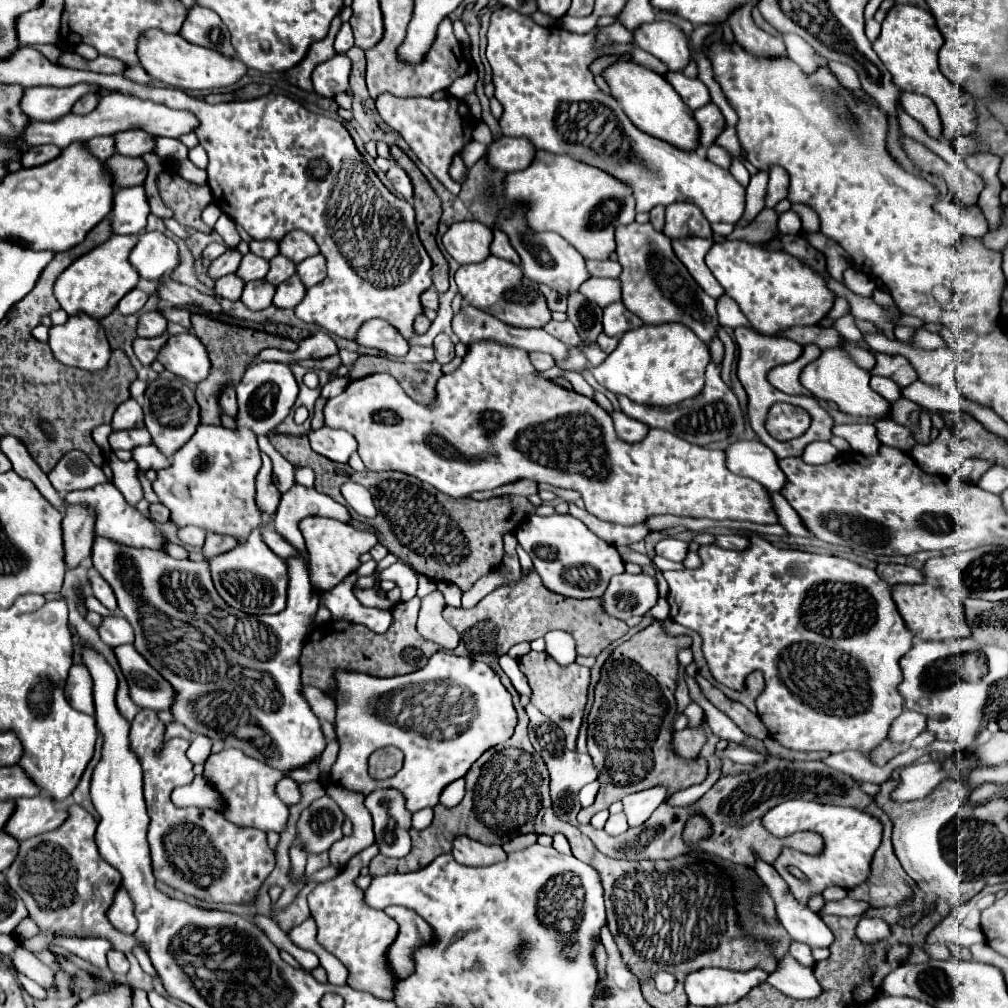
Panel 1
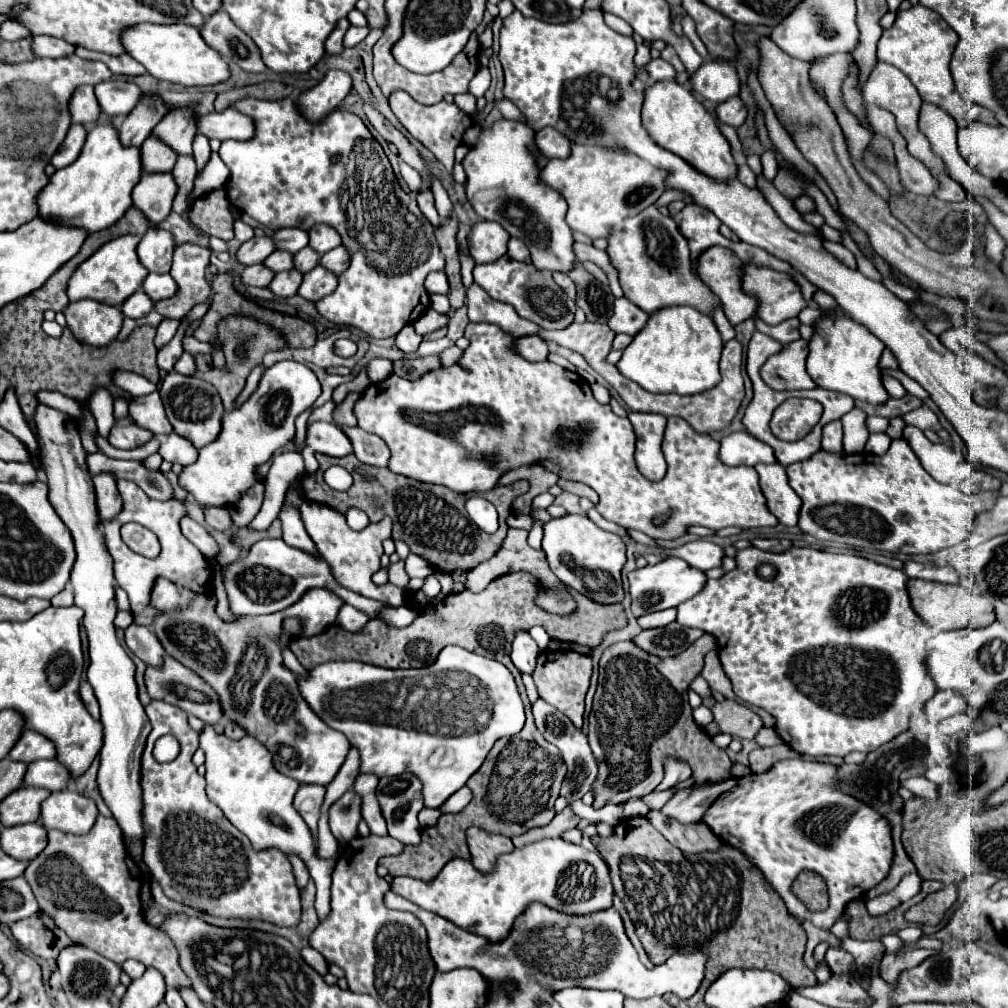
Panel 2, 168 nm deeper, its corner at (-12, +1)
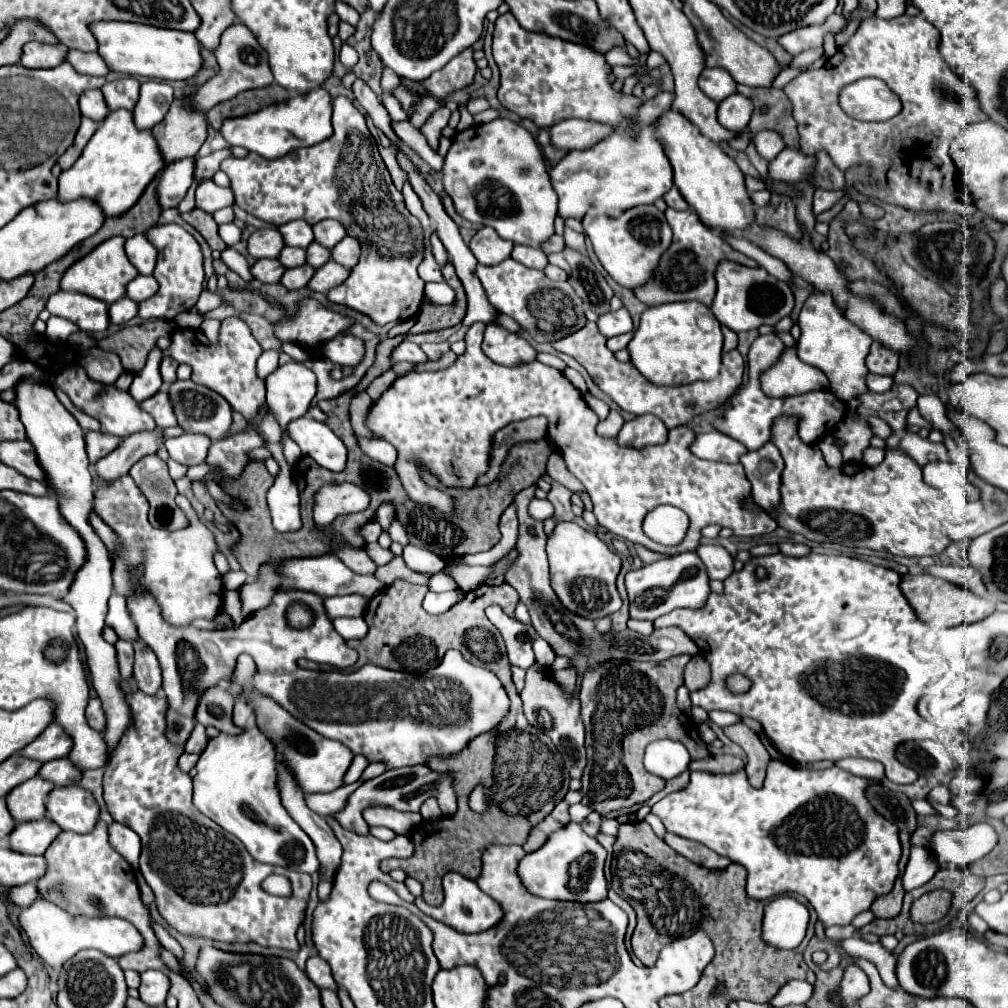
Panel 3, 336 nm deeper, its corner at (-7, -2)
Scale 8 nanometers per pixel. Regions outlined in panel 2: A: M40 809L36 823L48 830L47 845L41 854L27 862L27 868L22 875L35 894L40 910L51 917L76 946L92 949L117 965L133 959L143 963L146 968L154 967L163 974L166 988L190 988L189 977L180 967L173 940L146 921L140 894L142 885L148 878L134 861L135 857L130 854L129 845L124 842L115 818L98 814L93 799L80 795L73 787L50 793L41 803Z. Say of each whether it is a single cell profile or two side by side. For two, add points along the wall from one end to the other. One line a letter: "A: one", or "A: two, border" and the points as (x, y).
A: two, border (98, 814), (92, 826), (84, 834), (71, 834), (55, 829), (48, 830)

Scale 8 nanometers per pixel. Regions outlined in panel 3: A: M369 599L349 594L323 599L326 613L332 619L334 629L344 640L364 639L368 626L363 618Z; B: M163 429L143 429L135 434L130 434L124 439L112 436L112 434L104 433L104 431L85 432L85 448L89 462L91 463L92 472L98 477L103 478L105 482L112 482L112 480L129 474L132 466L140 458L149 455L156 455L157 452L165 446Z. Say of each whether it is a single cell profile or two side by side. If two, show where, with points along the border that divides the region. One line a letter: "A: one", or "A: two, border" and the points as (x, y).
A: two, border (362, 617), (341, 616), (332, 620)
B: two, border (121, 439), (117, 446), (91, 466)

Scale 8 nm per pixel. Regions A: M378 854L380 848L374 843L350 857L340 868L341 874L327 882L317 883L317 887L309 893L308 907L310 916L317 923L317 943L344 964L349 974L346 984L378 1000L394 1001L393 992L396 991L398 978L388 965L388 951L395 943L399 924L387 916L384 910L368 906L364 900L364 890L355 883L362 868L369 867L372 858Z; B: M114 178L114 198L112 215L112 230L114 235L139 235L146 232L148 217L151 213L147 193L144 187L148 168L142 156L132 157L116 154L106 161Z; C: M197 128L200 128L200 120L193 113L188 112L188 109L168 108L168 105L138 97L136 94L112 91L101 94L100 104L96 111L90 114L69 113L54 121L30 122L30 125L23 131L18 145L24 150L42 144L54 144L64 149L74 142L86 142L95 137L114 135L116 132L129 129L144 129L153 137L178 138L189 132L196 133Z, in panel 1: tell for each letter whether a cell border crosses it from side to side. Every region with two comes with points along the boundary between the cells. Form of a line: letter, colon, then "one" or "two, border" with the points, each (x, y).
A: one
B: two, border (143, 185), (130, 185), (115, 189)
C: one

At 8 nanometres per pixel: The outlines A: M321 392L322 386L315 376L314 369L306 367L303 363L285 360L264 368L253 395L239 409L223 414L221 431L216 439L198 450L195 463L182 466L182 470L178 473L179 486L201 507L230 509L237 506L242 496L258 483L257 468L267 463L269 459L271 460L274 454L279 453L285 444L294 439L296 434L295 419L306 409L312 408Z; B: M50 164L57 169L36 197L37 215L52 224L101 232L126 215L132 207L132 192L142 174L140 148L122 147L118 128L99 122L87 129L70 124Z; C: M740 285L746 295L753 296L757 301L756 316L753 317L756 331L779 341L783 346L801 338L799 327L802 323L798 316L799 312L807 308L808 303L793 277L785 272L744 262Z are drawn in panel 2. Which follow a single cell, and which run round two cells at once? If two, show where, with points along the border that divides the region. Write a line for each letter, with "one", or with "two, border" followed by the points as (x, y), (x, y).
A: one
B: two, border (88, 129), (80, 153), (74, 161), (57, 169)
C: two, border (756, 316), (768, 324), (776, 324), (792, 316), (797, 317)

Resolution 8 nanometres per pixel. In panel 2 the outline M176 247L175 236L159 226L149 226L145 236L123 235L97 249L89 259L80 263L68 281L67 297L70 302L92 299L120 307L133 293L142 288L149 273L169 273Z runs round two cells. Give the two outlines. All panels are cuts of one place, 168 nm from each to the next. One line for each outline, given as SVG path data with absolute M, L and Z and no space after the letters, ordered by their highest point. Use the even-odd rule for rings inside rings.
M149 226L137 245L139 262L151 273L169 273L176 247L175 236L159 226Z
M140 235L117 237L117 239L102 245L89 259L80 263L68 281L66 292L70 302L80 301L80 299L92 299L92 301L114 307L123 305L124 301L129 299L133 293L136 293L139 288L142 288L143 281L150 273L139 262L139 256L136 253L137 245L141 239L142 236Z

